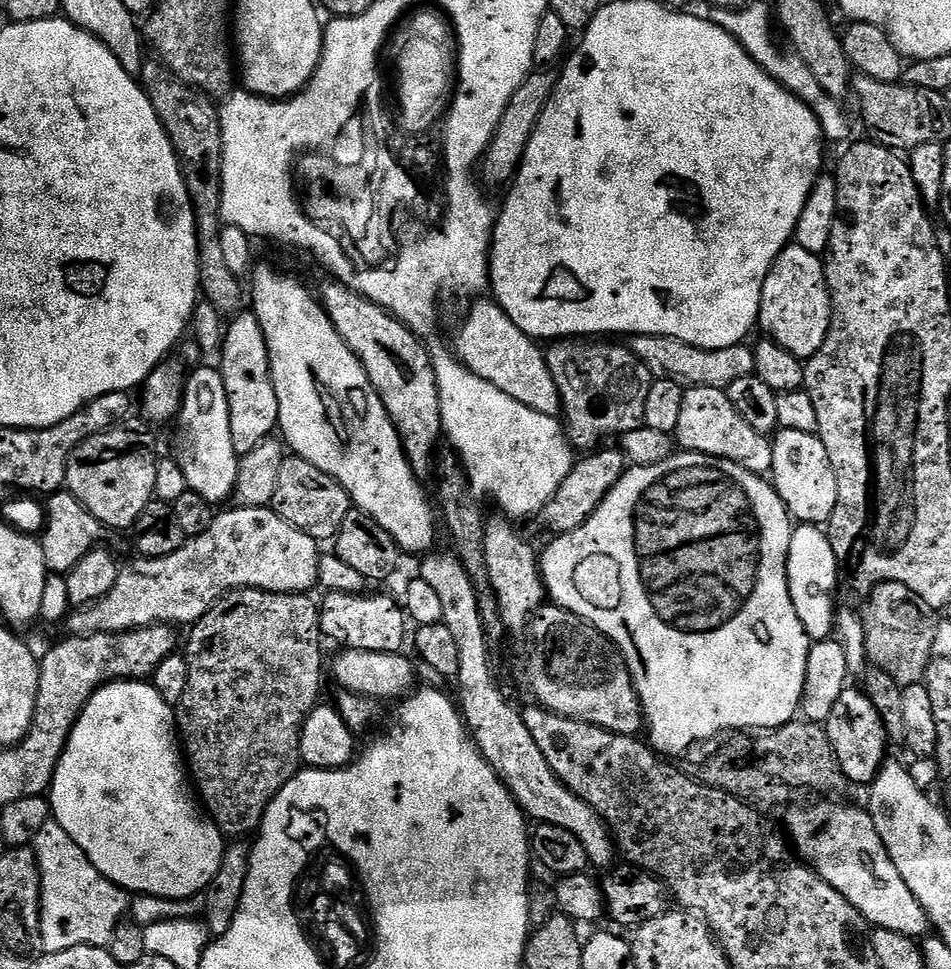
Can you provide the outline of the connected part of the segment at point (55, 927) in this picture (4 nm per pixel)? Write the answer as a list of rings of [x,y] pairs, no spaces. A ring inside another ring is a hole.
[[[50,822],[38,830],[38,838],[34,845],[36,861],[40,867],[40,937],[45,953],[70,950],[74,946],[94,946],[108,948],[114,938],[115,928],[125,919],[130,908],[130,896],[120,885],[100,873],[90,862],[90,858],[62,830],[62,826]]]

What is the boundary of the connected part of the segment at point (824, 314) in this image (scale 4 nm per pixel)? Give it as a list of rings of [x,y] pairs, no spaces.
[[[794,242],[789,243],[766,274],[760,299],[759,331],[778,342],[782,350],[790,350],[790,354],[806,362],[822,350],[831,321],[832,299],[828,293],[823,259],[810,254],[810,250],[802,250],[802,246]]]

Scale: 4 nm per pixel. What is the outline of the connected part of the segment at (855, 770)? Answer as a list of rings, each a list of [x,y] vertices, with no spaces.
[[[848,686],[830,711],[826,727],[830,746],[834,746],[834,754],[838,758],[838,766],[842,770],[845,781],[851,784],[871,785],[880,769],[886,763],[890,743],[878,710],[871,699],[859,687]]]

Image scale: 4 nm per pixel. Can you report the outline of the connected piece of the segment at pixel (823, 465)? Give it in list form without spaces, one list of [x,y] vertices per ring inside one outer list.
[[[780,428],[772,440],[772,471],[770,483],[788,508],[788,515],[800,524],[827,525],[834,514],[834,506],[838,502],[838,482],[834,478],[834,466],[830,466],[830,454],[826,454],[826,446],[822,446],[816,432],[803,432]]]

